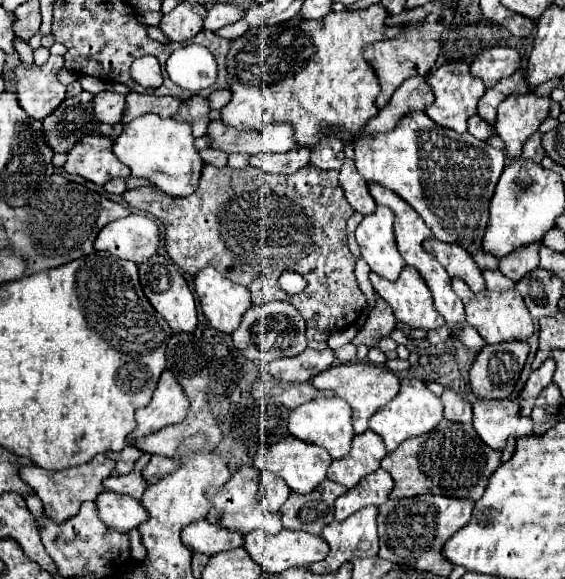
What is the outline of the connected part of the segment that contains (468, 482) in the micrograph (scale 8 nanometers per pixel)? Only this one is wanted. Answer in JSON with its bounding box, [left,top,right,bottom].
[382,419,500,501]

